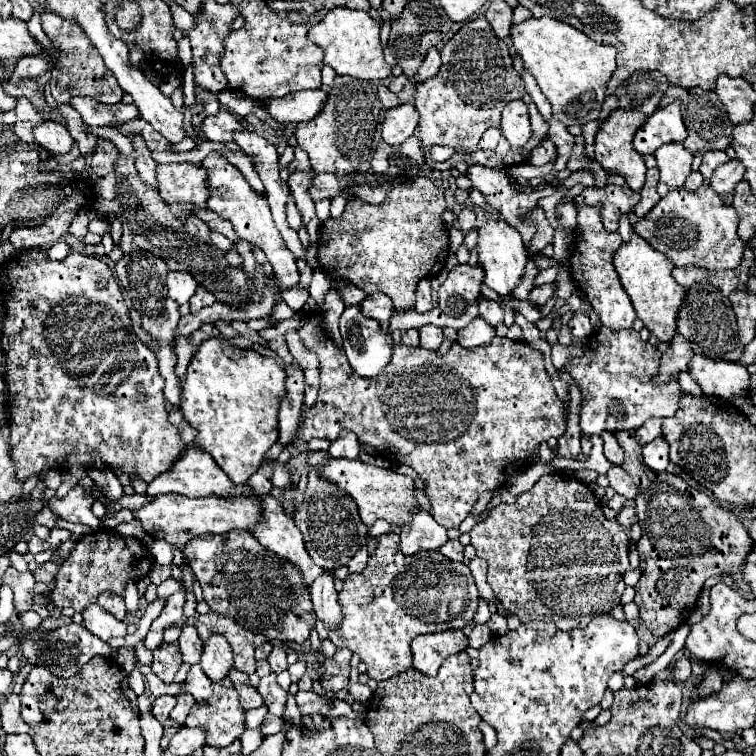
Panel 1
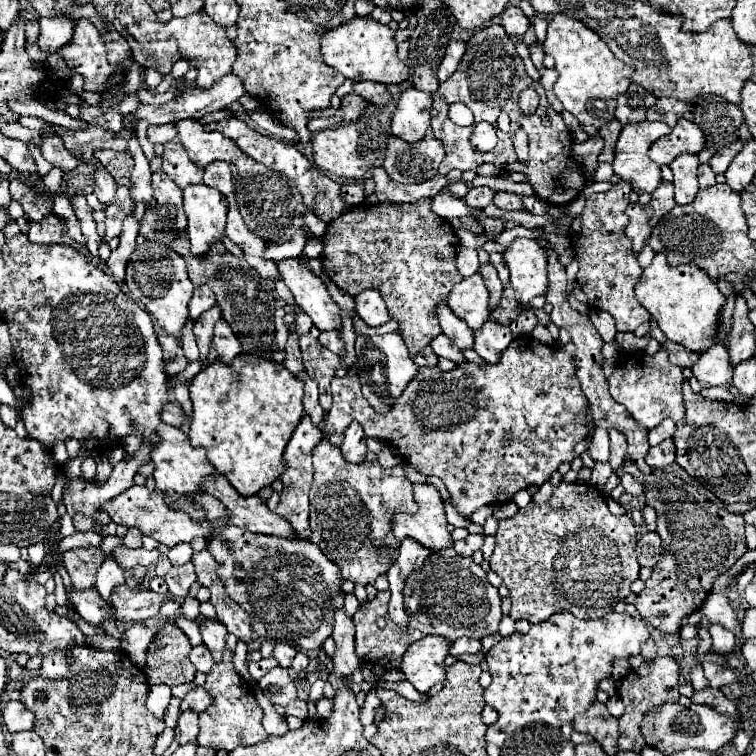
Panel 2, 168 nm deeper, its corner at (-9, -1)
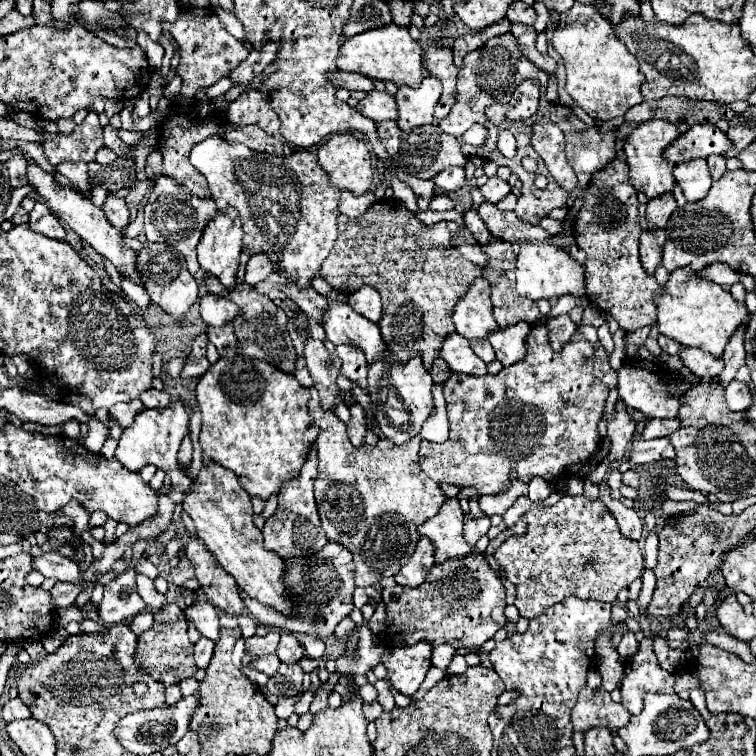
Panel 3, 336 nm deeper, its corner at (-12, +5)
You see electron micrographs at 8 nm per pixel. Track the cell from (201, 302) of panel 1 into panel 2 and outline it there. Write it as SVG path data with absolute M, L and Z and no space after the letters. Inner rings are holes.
M213 306L211 310L207 310L193 326L193 336L197 340L197 346L199 346L199 352L201 352L201 368L207 366L207 354L209 354L209 348L211 348L211 340L213 340L213 326L215 322L221 318L221 310L219 306Z

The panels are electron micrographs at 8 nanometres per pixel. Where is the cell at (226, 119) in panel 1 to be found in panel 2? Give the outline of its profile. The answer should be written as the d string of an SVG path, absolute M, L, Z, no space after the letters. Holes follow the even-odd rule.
M223 118L221 122L217 122L217 130L219 130L221 134L225 134L227 138L235 140L235 144L237 144L245 154L249 154L253 160L263 162L263 164L269 166L276 172L287 176L289 180L297 182L295 186L297 186L297 190L301 190L301 194L305 196L305 202L307 202L309 206L315 204L315 202L313 202L313 194L325 192L325 194L327 194L327 200L315 208L317 214L319 214L319 218L321 218L323 222L331 222L333 218L337 218L339 214L343 214L343 212L349 208L349 204L341 198L341 186L339 186L335 180L331 180L329 176L321 174L317 168L313 168L311 162L309 162L293 144L275 140L275 138L267 138L267 136L263 136L263 134L251 130L251 128L245 124L245 120L241 120L241 118Z

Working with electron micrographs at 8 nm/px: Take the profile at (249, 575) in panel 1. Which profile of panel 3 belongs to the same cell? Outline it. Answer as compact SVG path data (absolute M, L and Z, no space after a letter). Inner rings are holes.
M328 542L320 552L300 558L294 556L290 560L286 560L286 570L284 570L284 586L288 596L292 598L292 604L296 604L296 616L284 616L280 612L276 612L274 608L268 608L256 600L252 600L242 588L238 588L242 602L248 610L248 614L262 626L268 628L282 628L288 632L304 632L304 634L312 634L316 638L328 638L334 634L336 624L346 618L354 604L352 604L352 592L354 592L354 562L352 562L352 554L348 552L348 548L344 548L342 544L336 542Z

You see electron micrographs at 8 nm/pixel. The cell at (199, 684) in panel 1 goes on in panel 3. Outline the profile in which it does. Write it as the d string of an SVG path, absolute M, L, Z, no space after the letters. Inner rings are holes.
M192 694L192 696L184 696L174 706L160 706L160 708L154 708L148 712L134 712L134 714L124 716L116 724L114 734L116 734L118 742L132 754L162 752L166 746L176 744L190 730L190 720L192 720L192 714L196 712L198 706L200 706L200 696Z

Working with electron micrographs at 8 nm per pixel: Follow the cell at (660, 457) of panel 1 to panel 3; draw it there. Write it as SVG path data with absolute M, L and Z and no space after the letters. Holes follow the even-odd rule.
M636 438L630 448L630 464L648 464L648 462L658 462L658 460L670 460L674 458L674 448L668 438L654 438L654 440L644 440Z

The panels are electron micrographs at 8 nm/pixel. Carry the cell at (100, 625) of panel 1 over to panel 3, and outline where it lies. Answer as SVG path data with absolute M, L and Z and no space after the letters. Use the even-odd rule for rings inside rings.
M54 550L44 552L42 556L34 558L32 566L34 566L34 570L42 572L46 578L54 578L54 580L74 584L80 592L88 590L88 586L90 586L90 582L86 582L82 578L82 568L76 562L72 562L70 558L64 558Z

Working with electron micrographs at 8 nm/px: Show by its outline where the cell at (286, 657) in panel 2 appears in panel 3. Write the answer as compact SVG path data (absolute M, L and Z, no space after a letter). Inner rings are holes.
M284 632L282 638L280 638L276 654L282 662L298 662L304 656L304 648L302 648L302 644L298 642L298 638L294 634Z

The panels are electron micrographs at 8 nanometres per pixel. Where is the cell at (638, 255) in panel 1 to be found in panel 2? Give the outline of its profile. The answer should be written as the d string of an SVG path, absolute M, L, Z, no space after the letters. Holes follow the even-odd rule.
M655 254L653 264L643 270L643 278L635 288L635 296L641 306L659 322L661 332L667 340L685 346L691 352L703 354L717 342L717 314L725 306L725 296L717 284L697 266L681 264L675 268L667 266L665 254Z

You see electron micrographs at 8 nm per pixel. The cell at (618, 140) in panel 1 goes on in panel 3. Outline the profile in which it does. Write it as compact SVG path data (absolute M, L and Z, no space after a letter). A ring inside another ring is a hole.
M650 120L644 124L638 124L636 130L624 140L624 154L626 162L630 166L630 184L638 190L644 192L648 198L656 198L668 190L674 188L674 166L664 162L662 158L662 148L666 148L674 138L678 138L678 128L666 120Z

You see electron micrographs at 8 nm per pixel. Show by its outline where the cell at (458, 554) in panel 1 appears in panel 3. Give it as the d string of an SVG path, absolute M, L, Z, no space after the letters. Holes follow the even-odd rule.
M488 516L472 518L472 520L468 520L468 522L464 524L464 540L474 546L474 544L478 542L478 538L482 538L482 536L488 532L488 528L490 528Z

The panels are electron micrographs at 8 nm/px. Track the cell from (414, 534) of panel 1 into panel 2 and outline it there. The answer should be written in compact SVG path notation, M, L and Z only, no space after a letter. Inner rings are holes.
M405 538L405 540L401 542L399 558L397 558L397 562L395 562L395 564L389 568L389 572L387 572L387 578L389 578L389 584L391 584L391 588L389 588L389 590L391 590L391 598L403 598L403 596L401 596L401 590L403 590L403 586L405 586L405 578L407 578L411 572L419 570L429 554L431 554L429 548L421 546L421 544L419 544L417 540L413 540L413 538Z

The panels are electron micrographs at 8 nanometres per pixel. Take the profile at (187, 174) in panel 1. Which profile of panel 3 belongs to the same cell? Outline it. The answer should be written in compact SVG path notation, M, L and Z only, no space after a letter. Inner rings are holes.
M226 208L224 212L216 212L214 218L210 218L210 222L206 224L200 244L198 244L198 262L202 266L202 270L206 270L208 274L214 274L220 278L220 282L226 288L232 288L236 282L236 268L238 268L238 256L242 252L242 226L240 226L240 216L236 212L236 208Z

